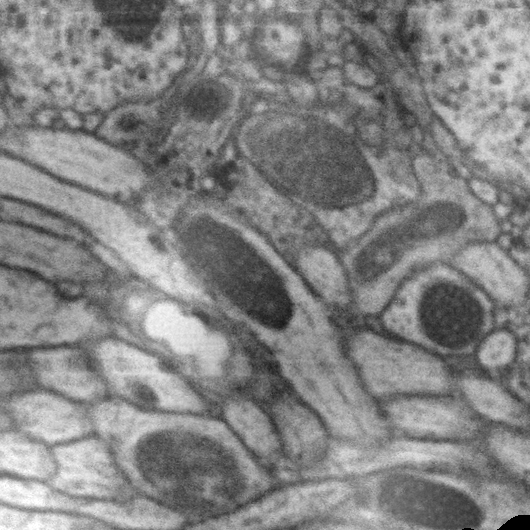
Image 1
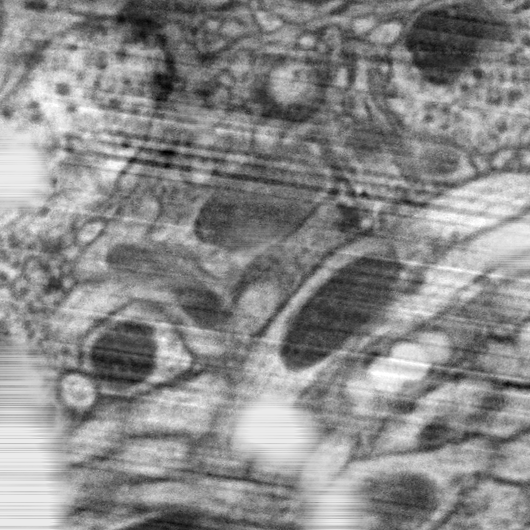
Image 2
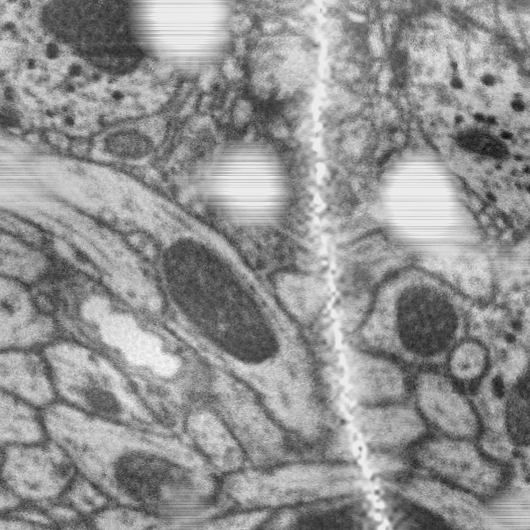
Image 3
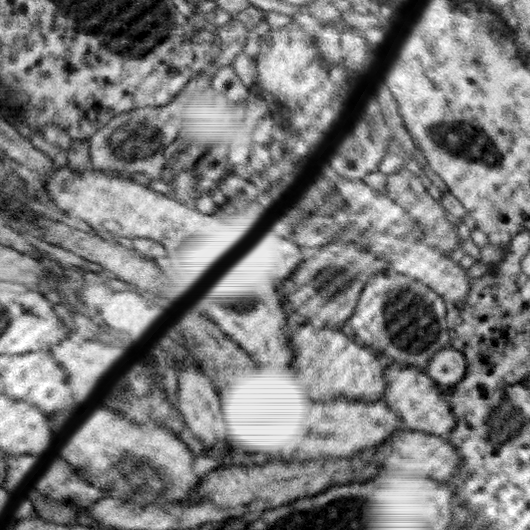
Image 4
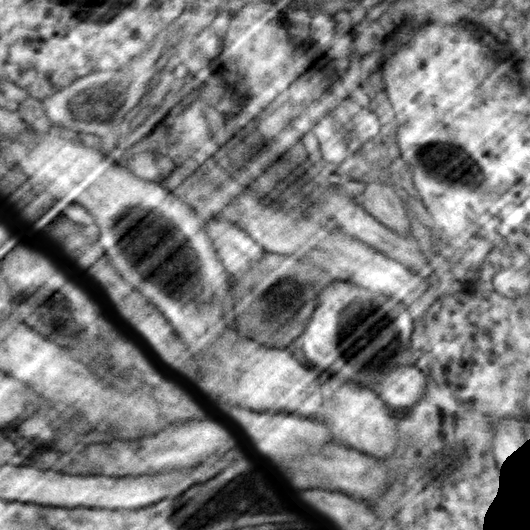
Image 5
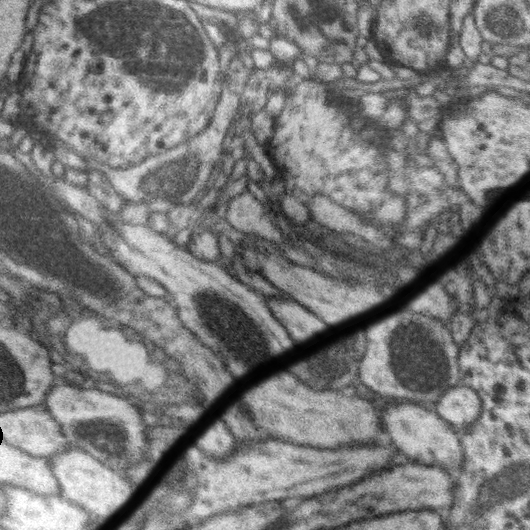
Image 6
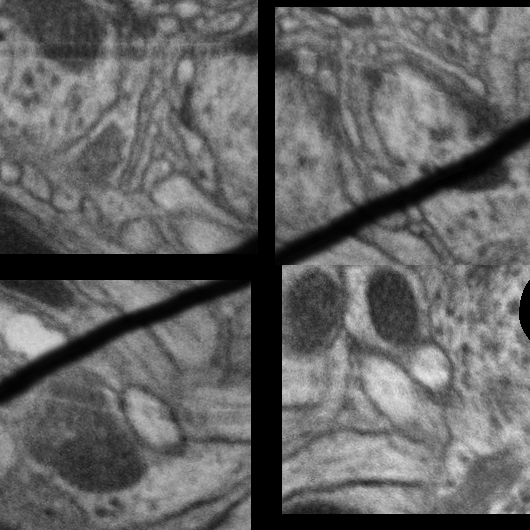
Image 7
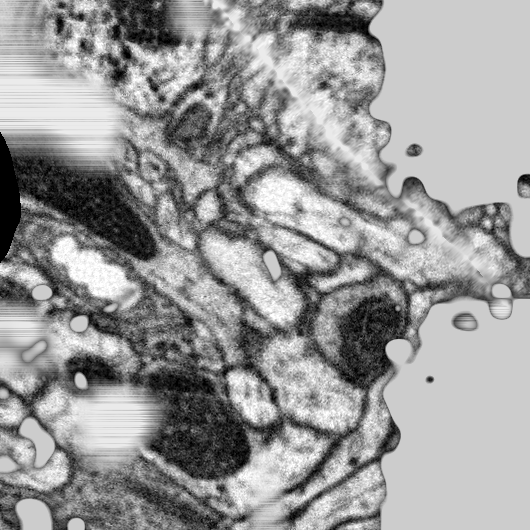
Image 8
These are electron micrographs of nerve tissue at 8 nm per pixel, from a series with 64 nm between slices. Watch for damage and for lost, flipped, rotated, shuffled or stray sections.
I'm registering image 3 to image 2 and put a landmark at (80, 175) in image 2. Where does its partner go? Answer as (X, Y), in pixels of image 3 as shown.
(479, 152)

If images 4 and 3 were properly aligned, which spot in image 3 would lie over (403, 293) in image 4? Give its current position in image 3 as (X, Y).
(414, 289)

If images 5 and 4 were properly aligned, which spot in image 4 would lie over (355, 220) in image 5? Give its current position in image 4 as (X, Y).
(383, 213)

